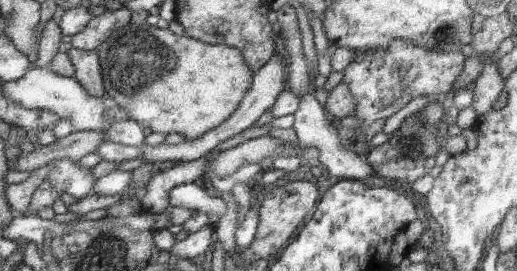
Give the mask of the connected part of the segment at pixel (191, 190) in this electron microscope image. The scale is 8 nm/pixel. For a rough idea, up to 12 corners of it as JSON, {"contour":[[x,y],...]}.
{"contour":[[193,183],[169,193],[171,207],[185,207],[214,219],[225,215],[227,202]]}

